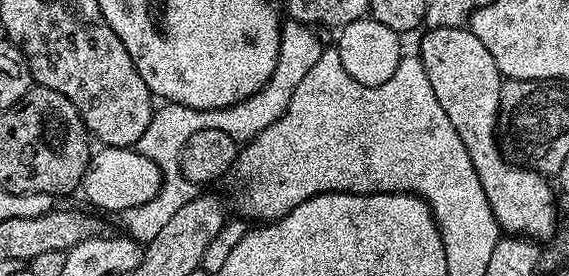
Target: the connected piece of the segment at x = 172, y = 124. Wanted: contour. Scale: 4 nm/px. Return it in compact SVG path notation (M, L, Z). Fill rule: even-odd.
M287 19L282 25L280 54L272 78L257 94L232 107L200 110L183 104L166 102L155 109L152 122L149 123L148 129L141 135L134 148L150 161L156 162L162 172L168 172L170 186L166 186L166 192L162 198L154 198L144 206L130 207L120 214L120 220L125 227L123 229L128 236L142 244L149 243L152 238L160 234L161 230L164 230L165 224L180 210L180 207L198 194L197 185L188 183L179 170L179 156L183 152L184 144L188 142L188 138L192 138L192 134L196 134L196 130L223 130L235 140L246 142L281 118L292 98L292 92L304 78L304 74L307 74L308 70L319 61L324 49L324 42L314 32L317 31L309 24ZM174 184L180 186L180 194L174 194L172 190Z

